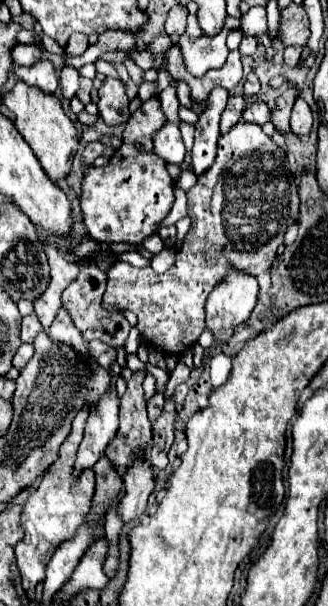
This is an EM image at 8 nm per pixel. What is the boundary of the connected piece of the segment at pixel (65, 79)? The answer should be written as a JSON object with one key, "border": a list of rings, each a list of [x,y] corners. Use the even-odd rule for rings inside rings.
{"border":[[[63,68],[61,76],[59,76],[59,84],[61,84],[61,92],[63,98],[73,98],[77,88],[79,88],[79,72],[75,68]]]}

